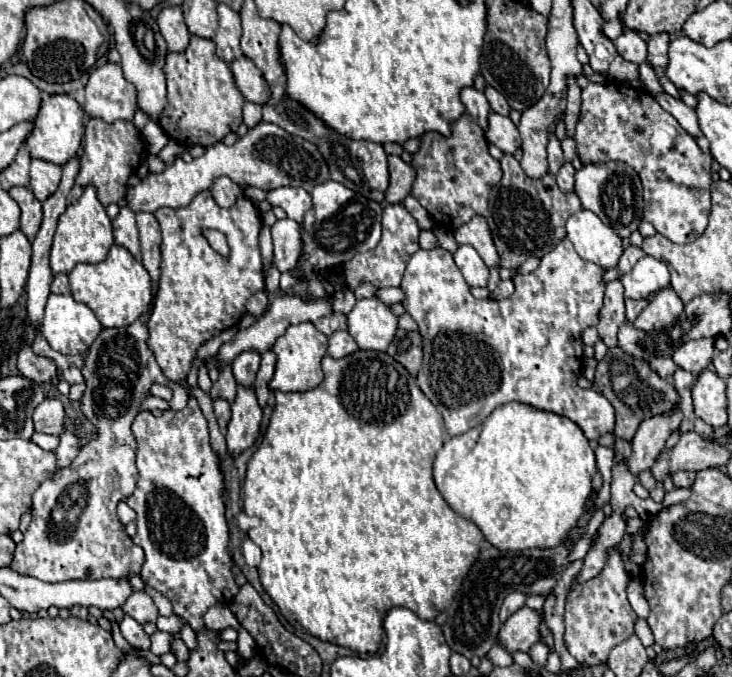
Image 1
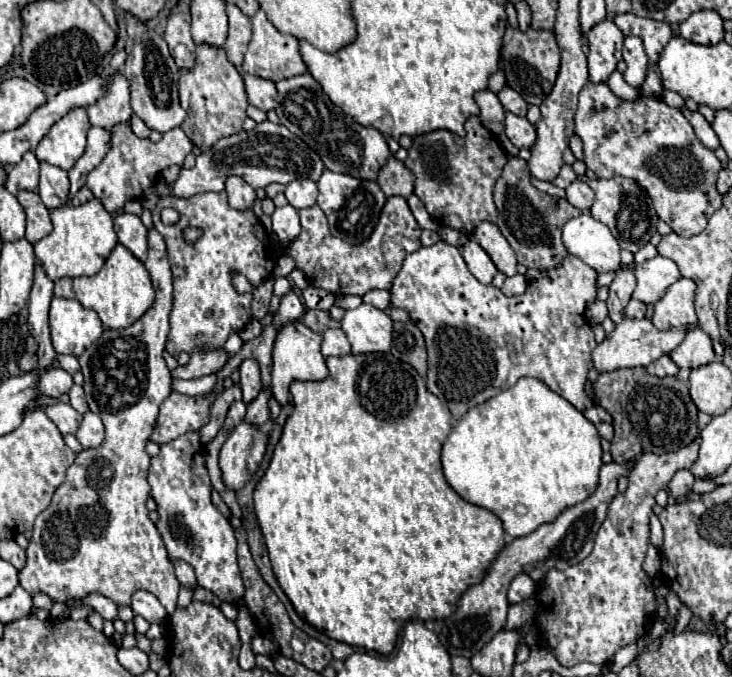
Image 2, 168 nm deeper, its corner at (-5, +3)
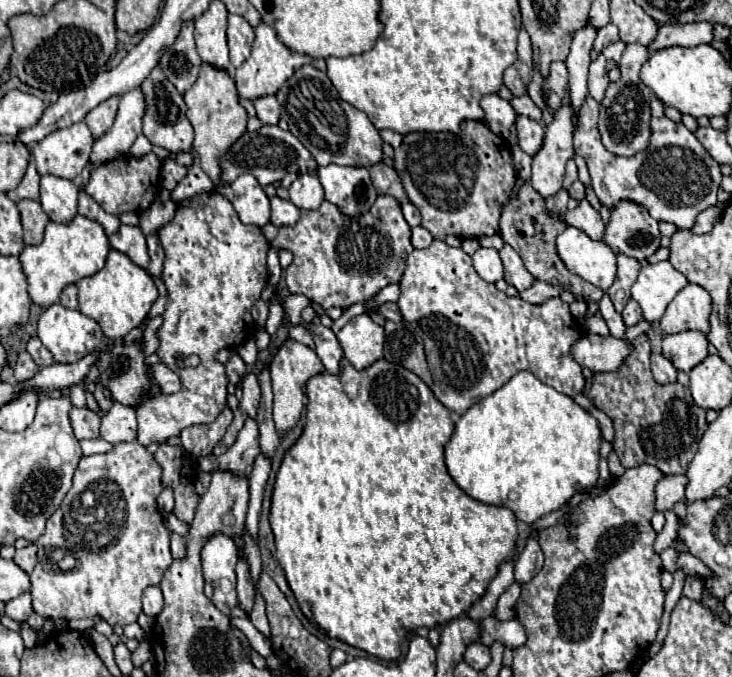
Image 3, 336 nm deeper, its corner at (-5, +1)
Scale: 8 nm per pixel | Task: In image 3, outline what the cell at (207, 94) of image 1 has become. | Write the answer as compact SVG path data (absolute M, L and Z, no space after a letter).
M203 62L201 74L199 74L195 86L191 86L191 90L187 90L183 96L185 96L185 104L187 104L187 118L195 130L193 152L201 158L201 168L205 170L205 174L215 184L219 184L221 172L217 166L217 158L233 142L237 142L241 138L241 134L245 132L245 124L247 124L247 112L239 104L239 92L237 92L235 80L231 78L231 74L225 68L215 68L211 64Z

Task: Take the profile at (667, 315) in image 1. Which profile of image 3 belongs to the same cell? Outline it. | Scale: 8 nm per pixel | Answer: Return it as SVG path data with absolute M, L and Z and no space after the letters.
M687 284L667 306L667 312L659 320L659 328L663 330L663 334L677 334L683 330L709 332L709 322L707 322L709 314L711 314L711 298L707 290L703 290L699 284Z

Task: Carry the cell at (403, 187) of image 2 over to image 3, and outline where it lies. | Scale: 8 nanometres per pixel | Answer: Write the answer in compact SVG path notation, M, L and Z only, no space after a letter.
M377 162L375 166L371 166L371 180L373 180L377 194L389 194L397 198L401 204L407 202L407 192L403 190L403 184L399 182L397 172L391 166L383 162Z

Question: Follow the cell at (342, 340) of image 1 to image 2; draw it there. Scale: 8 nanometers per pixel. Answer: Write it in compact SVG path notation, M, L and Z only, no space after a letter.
M333 328L321 334L321 354L329 356L345 356L351 352L351 344L341 328Z

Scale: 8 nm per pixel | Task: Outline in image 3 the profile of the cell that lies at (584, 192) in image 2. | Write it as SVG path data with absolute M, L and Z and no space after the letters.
M581 200L575 210L567 212L567 214L565 214L565 222L567 222L569 226L575 226L575 228L583 230L583 232L589 234L593 240L601 240L601 238L603 238L605 222L603 222L601 214L599 214L587 200Z

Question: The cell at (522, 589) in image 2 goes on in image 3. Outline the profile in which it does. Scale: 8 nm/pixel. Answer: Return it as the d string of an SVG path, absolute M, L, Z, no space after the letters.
M531 538L525 550L515 560L515 582L519 586L525 586L527 582L531 582L531 578L535 578L535 574L539 574L541 566L543 566L543 552L537 544L537 538Z

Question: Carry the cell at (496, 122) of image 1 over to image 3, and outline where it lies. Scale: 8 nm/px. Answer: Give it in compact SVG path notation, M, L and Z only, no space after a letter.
M517 116L517 142L521 150L525 150L529 156L533 156L541 144L543 144L543 126L535 120L529 120L527 116Z

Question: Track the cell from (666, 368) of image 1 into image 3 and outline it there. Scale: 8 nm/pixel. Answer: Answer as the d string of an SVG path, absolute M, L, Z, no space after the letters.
M659 352L651 354L651 372L653 372L655 382L659 382L659 384L671 384L677 380L675 366Z

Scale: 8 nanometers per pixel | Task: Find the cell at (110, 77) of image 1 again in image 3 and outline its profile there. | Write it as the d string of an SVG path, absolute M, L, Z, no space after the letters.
M113 96L113 98L101 102L97 108L93 108L93 110L85 116L87 126L89 126L91 132L93 132L93 138L99 138L101 134L105 134L105 132L113 126L117 108L119 108L119 96Z

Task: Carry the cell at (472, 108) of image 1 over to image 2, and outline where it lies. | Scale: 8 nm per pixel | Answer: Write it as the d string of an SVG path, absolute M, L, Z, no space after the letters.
M481 90L475 94L475 102L481 108L483 126L495 136L501 136L505 132L505 108L499 102L497 94L493 94L491 90Z

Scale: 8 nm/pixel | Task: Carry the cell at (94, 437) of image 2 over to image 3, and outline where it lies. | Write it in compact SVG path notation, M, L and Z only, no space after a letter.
M113 404L113 408L101 418L99 438L111 444L133 442L137 438L135 410L121 406L121 404Z

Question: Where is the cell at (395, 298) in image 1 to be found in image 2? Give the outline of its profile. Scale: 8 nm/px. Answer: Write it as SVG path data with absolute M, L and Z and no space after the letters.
M371 290L363 296L365 304L373 304L379 310L385 310L389 306L389 292L387 290Z

